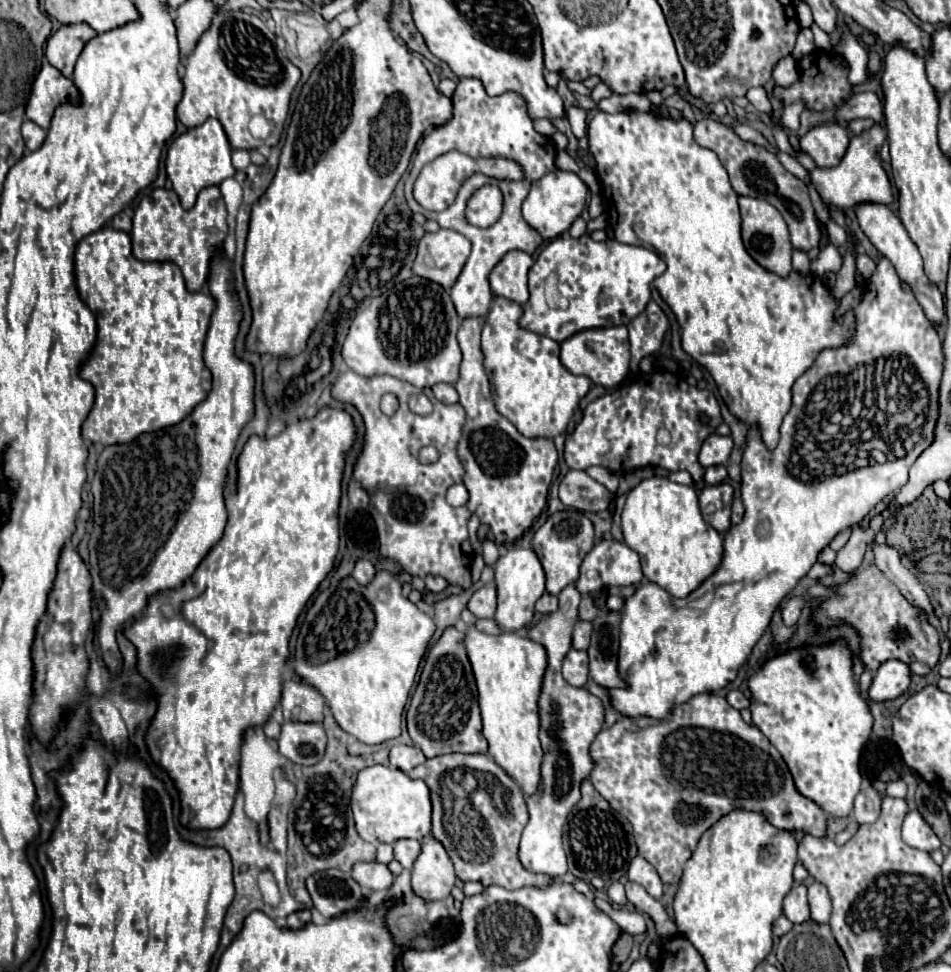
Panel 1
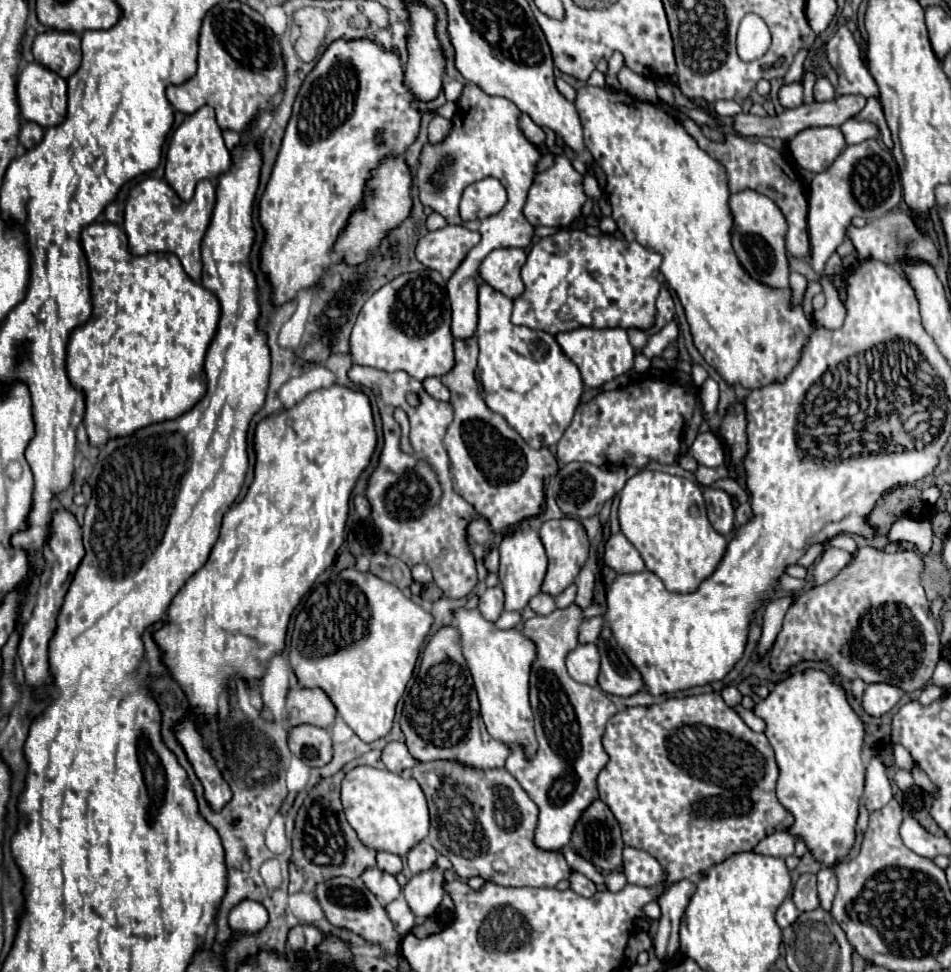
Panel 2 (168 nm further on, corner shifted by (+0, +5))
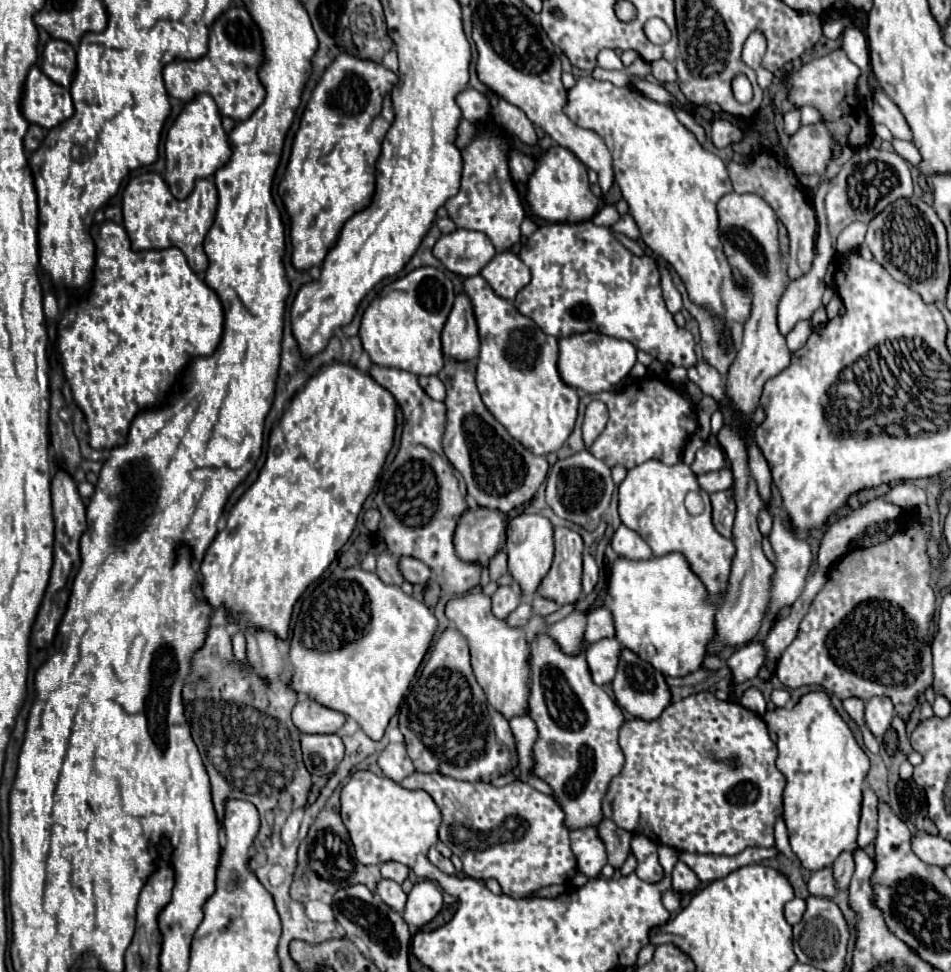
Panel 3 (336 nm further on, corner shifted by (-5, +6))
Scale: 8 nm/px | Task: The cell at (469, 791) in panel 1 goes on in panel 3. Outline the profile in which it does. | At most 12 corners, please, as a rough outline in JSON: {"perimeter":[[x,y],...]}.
{"perimeter":[[413,773],[439,839],[479,881],[521,899],[569,883],[565,813],[513,781]]}

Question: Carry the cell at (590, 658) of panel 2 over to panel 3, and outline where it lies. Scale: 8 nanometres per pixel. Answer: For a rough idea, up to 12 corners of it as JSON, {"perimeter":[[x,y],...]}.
{"perimeter":[[617,639],[587,645],[593,681],[611,683],[621,657]]}

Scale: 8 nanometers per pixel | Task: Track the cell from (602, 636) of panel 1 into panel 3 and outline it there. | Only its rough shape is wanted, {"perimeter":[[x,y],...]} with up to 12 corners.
{"perimeter":[[621,651],[613,693],[621,709],[659,719],[671,701],[665,675]]}

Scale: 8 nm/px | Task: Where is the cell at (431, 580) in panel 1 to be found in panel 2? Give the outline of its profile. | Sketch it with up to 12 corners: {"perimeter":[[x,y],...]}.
{"perimeter":[[426,564],[412,568],[412,578],[420,584],[432,582],[432,570]]}

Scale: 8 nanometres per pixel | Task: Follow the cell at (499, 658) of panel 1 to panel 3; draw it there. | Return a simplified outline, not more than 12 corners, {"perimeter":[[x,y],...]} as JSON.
{"perimeter":[[471,591],[445,615],[469,643],[487,701],[507,719],[529,701],[523,629]]}

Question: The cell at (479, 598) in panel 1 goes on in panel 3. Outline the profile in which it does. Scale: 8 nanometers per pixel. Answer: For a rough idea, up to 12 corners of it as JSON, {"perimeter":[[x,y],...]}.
{"perimeter":[[499,587],[493,599],[493,615],[507,619],[521,603],[511,587]]}

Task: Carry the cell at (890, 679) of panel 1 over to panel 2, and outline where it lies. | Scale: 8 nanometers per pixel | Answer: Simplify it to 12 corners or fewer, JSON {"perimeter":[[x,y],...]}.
{"perimeter":[[868,684],[862,706],[870,716],[886,714],[902,698],[902,690]]}

